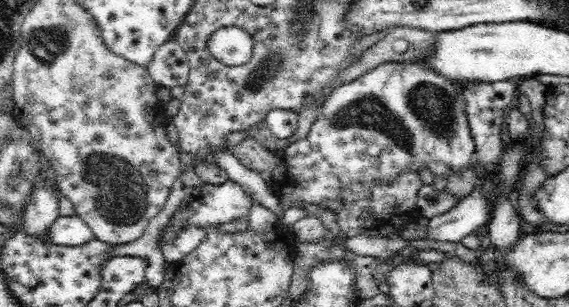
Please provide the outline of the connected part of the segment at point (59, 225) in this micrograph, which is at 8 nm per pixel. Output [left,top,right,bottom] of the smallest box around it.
[47,215,94,246]

